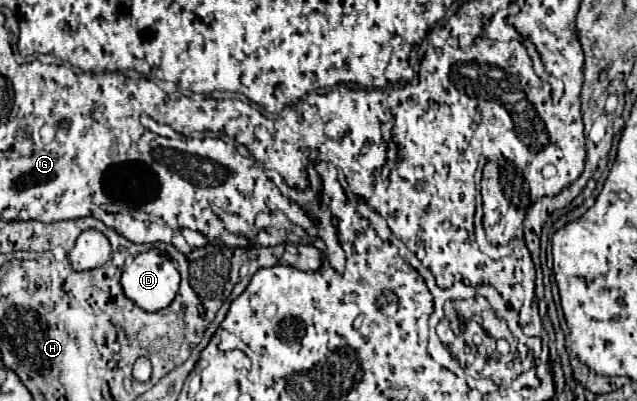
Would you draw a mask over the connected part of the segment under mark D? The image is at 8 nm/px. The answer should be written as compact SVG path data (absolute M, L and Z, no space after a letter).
M150 249L146 253L136 255L132 263L124 267L122 273L122 287L126 297L132 299L144 311L160 311L168 307L178 293L178 285L180 285L180 273L176 265L158 249Z

